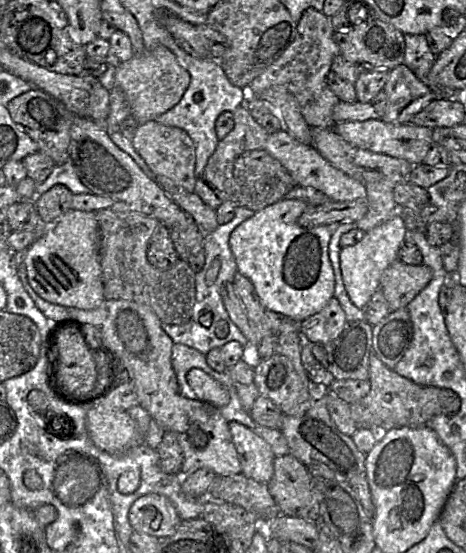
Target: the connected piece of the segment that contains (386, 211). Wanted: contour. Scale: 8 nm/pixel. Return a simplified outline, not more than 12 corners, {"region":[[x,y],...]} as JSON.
{"region":[[387,179],[364,183],[367,232],[400,214]]}

